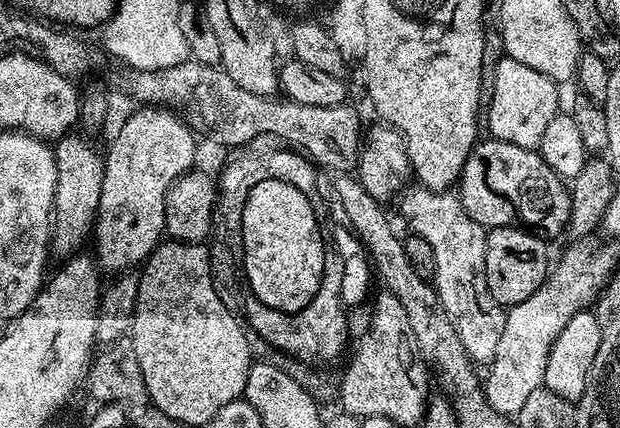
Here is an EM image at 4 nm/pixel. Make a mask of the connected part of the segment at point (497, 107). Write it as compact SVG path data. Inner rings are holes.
M501 58L497 69L493 72L493 97L488 97L489 132L494 140L511 142L515 146L540 149L543 142L543 130L547 130L551 118L559 114L557 103L561 96L557 93L558 81L547 78L547 74L539 74L539 70L531 70L531 66L523 66L523 62L515 62Z

